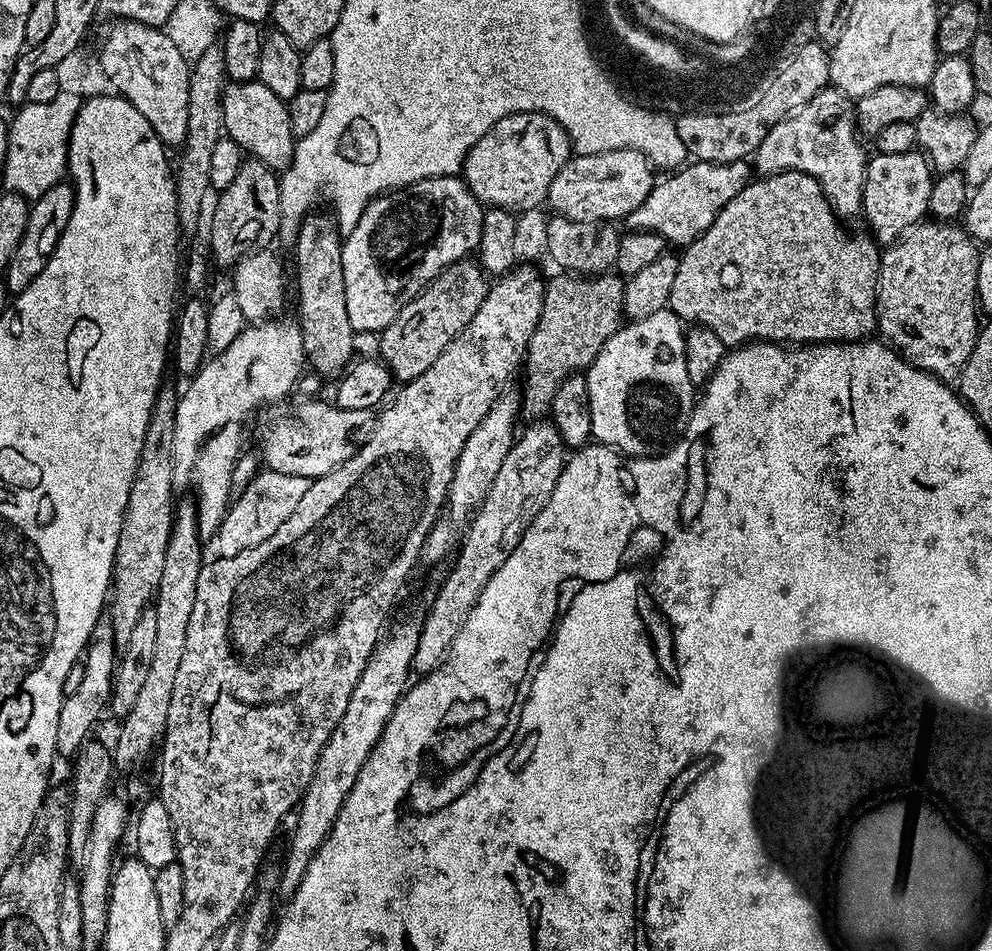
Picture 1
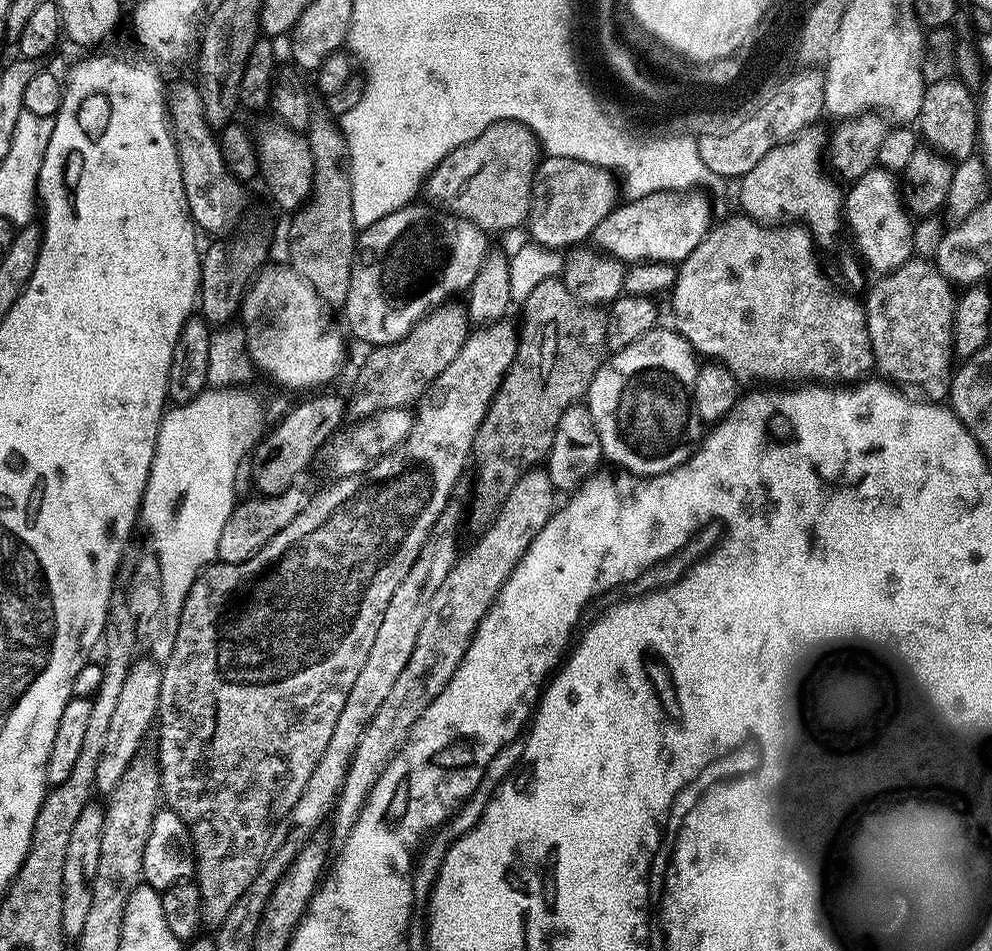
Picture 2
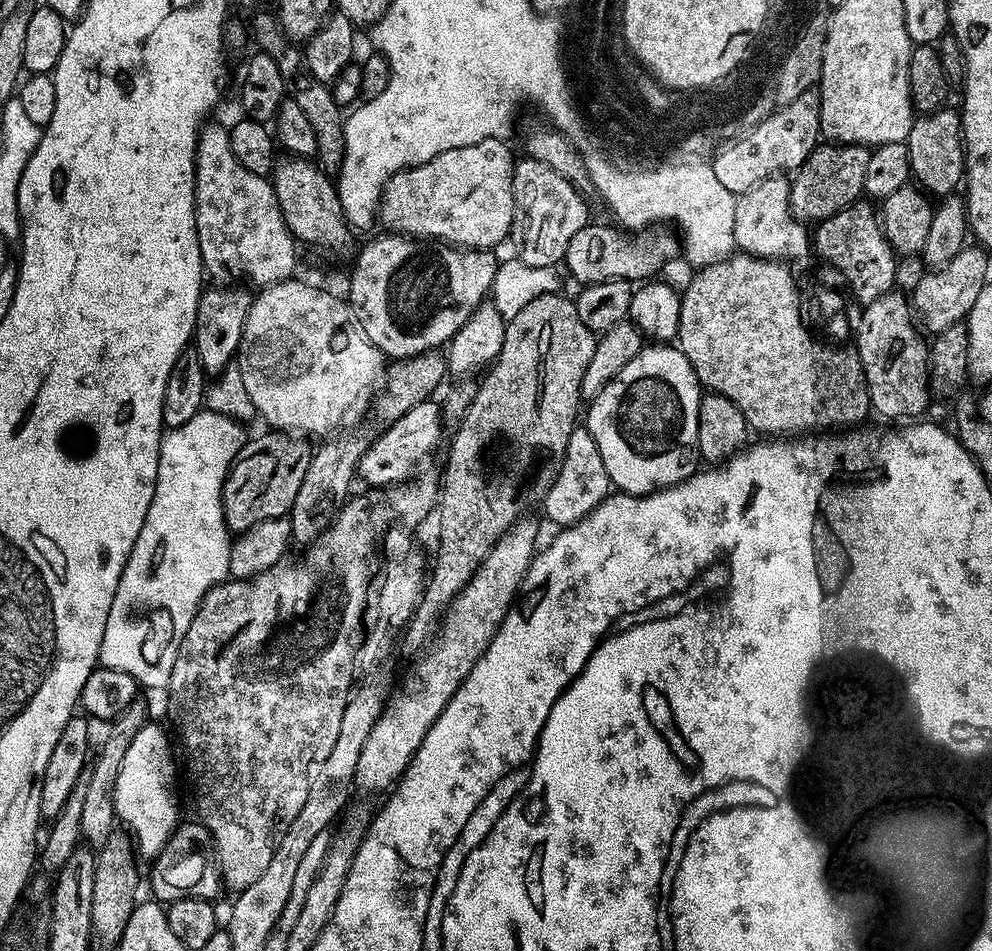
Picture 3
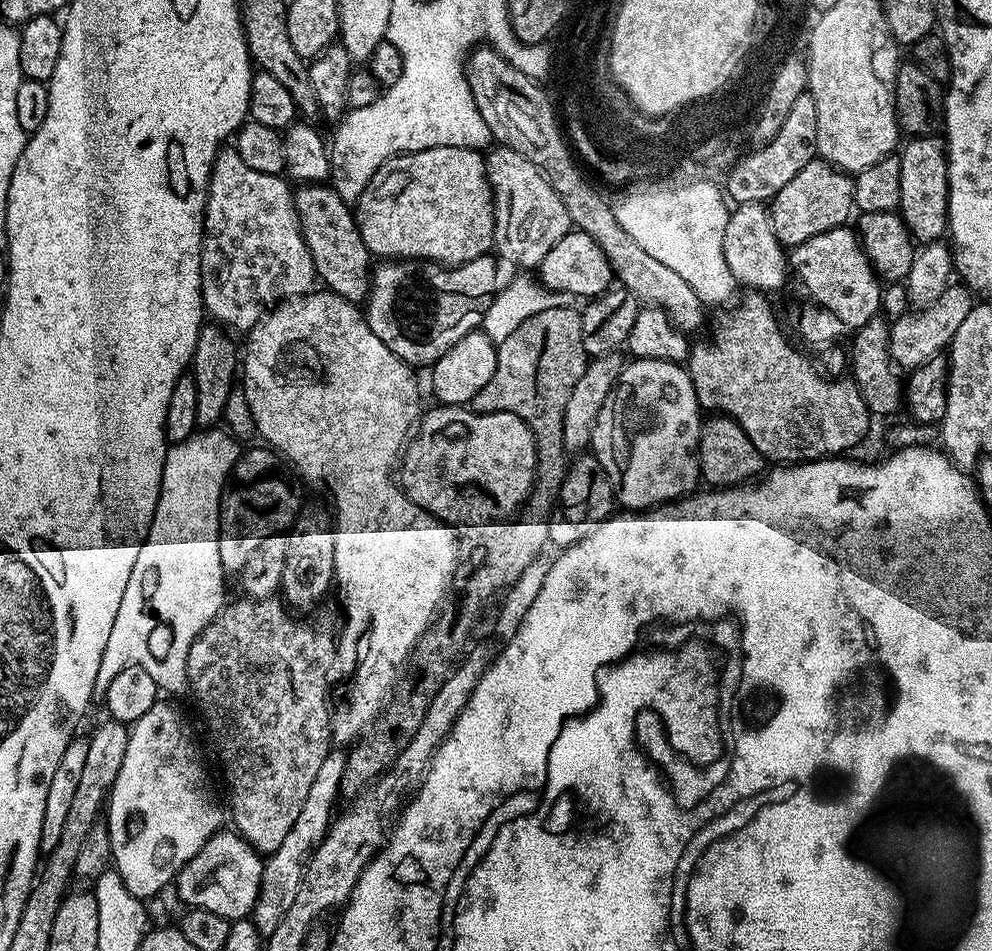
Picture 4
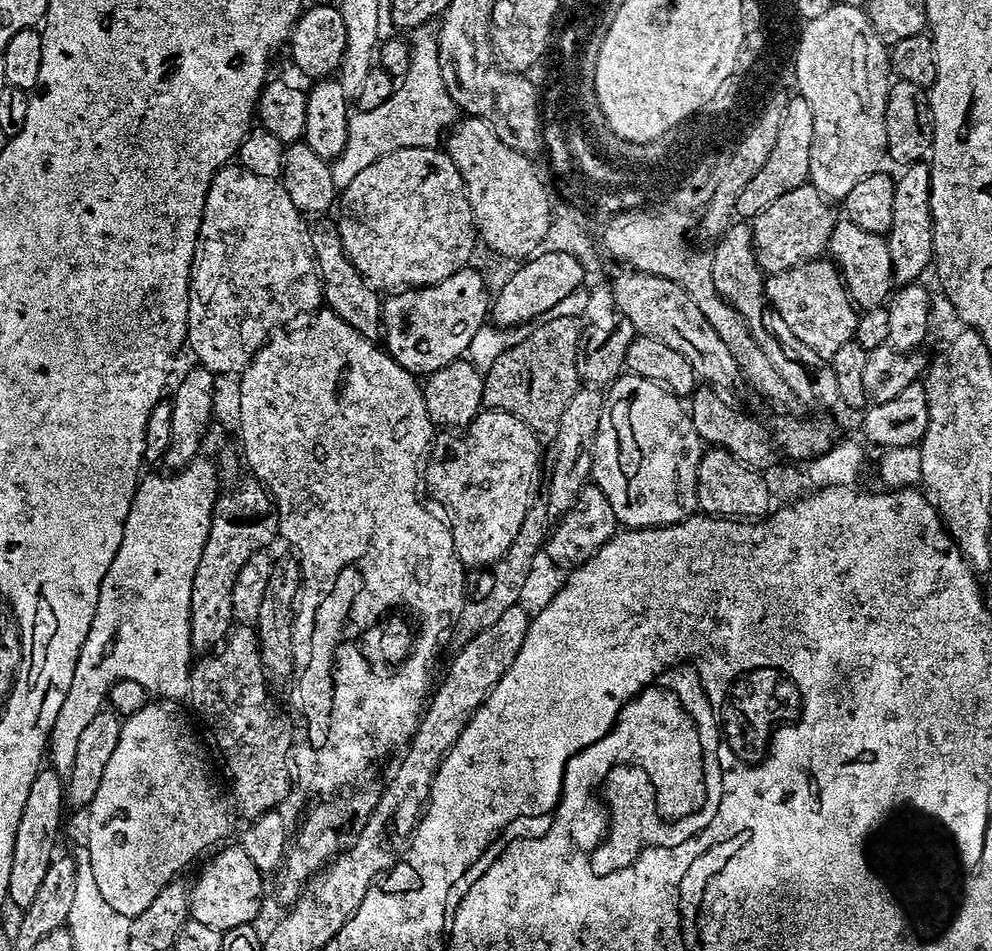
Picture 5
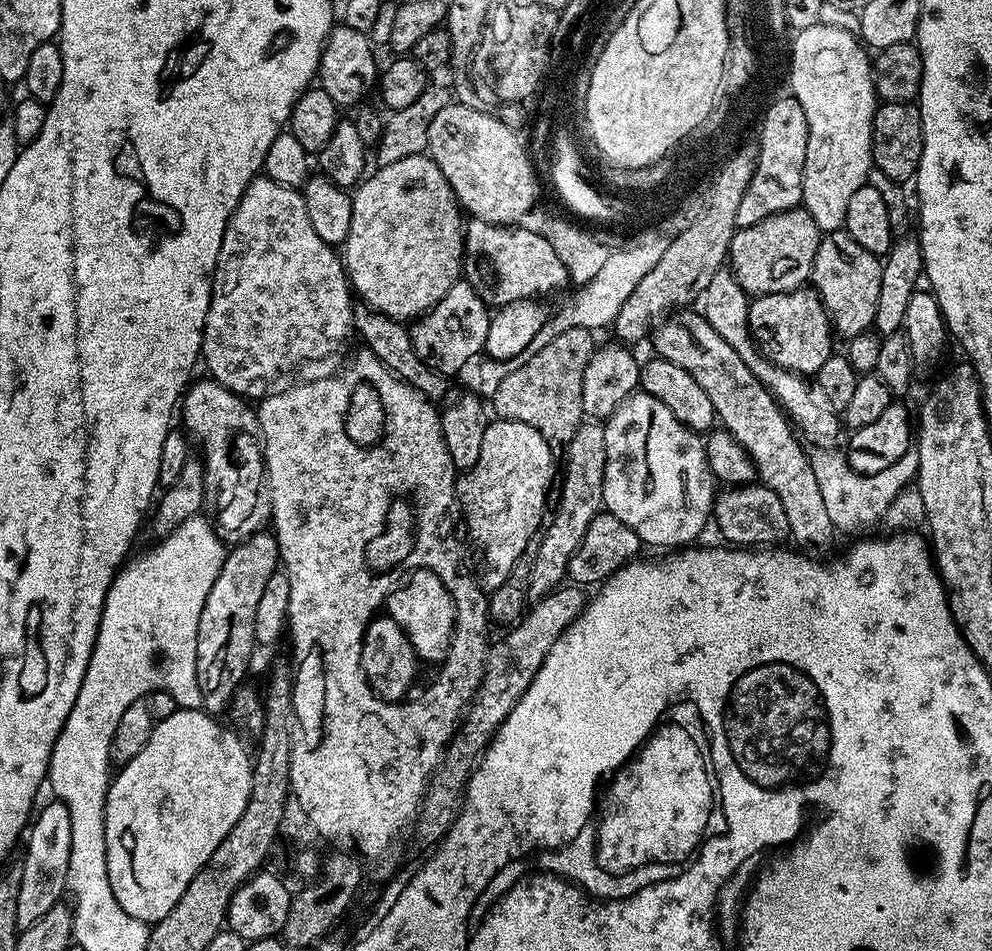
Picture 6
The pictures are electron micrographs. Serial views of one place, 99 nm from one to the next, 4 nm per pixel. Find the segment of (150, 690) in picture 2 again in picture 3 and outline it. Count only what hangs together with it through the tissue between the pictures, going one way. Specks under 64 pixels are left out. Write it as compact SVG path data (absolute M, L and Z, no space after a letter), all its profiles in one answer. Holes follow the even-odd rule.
M135 702L129 705L123 713L111 721L112 729L109 730L108 737L105 738L104 745L100 748L100 757L97 760L95 757L86 778L86 799L82 806L80 835L83 843L93 850L99 850L106 842L106 838L110 838L114 825L117 823L114 786L118 782L118 770L122 770L122 758L126 758L126 750L130 750L130 742L134 742L134 734L138 734L138 730L142 730L142 726L149 719L147 710L140 704L140 702Z

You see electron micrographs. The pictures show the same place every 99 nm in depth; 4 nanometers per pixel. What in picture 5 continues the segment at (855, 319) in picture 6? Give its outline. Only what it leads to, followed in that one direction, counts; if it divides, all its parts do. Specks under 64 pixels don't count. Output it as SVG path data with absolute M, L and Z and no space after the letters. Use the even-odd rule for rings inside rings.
M847 218L837 219L828 239L827 251L838 265L853 301L861 309L867 310L883 305L893 295L890 250L887 239L881 233L862 230L862 226Z

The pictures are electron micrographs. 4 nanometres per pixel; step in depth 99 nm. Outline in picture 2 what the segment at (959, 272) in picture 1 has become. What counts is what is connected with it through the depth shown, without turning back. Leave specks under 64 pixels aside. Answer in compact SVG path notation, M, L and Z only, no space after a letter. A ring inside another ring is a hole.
M910 259L902 266L898 266L898 270L886 273L875 282L877 284L872 289L871 287L867 289L868 300L863 301L875 371L882 374L883 379L897 386L903 386L908 390L917 388L921 392L917 393L929 401L947 401L954 375L952 323L958 299L957 293L951 292L953 289L927 259Z

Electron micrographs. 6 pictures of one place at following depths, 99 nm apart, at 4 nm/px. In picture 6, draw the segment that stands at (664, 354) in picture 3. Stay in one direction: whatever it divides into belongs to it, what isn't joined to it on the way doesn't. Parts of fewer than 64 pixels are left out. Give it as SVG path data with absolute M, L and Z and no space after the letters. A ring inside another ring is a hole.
M637 390L632 395L625 398L624 401L614 410L604 424L604 433L606 434L606 470L604 471L604 503L603 507L610 514L614 514L614 518L618 518L622 522L626 522L626 526L630 526L630 530L634 530L634 534L638 534L638 538L645 545L653 544L656 548L668 548L664 550L680 550L685 546L691 545L700 536L700 531L707 524L710 524L710 517L713 515L714 505L714 481L712 479L712 471L708 465L706 458L706 450L704 449L704 440L691 428L687 428L682 422L678 422L678 418L674 418L674 414L670 414L670 408L658 402L658 398L654 398L643 390Z

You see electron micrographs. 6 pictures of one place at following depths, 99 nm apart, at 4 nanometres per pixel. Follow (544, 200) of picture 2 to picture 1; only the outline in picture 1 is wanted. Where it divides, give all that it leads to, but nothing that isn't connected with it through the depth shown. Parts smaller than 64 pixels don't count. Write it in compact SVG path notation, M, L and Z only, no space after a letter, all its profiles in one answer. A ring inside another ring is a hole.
M609 147L602 154L573 155L550 182L547 207L573 222L620 222L650 194L654 164L645 153L633 148Z

